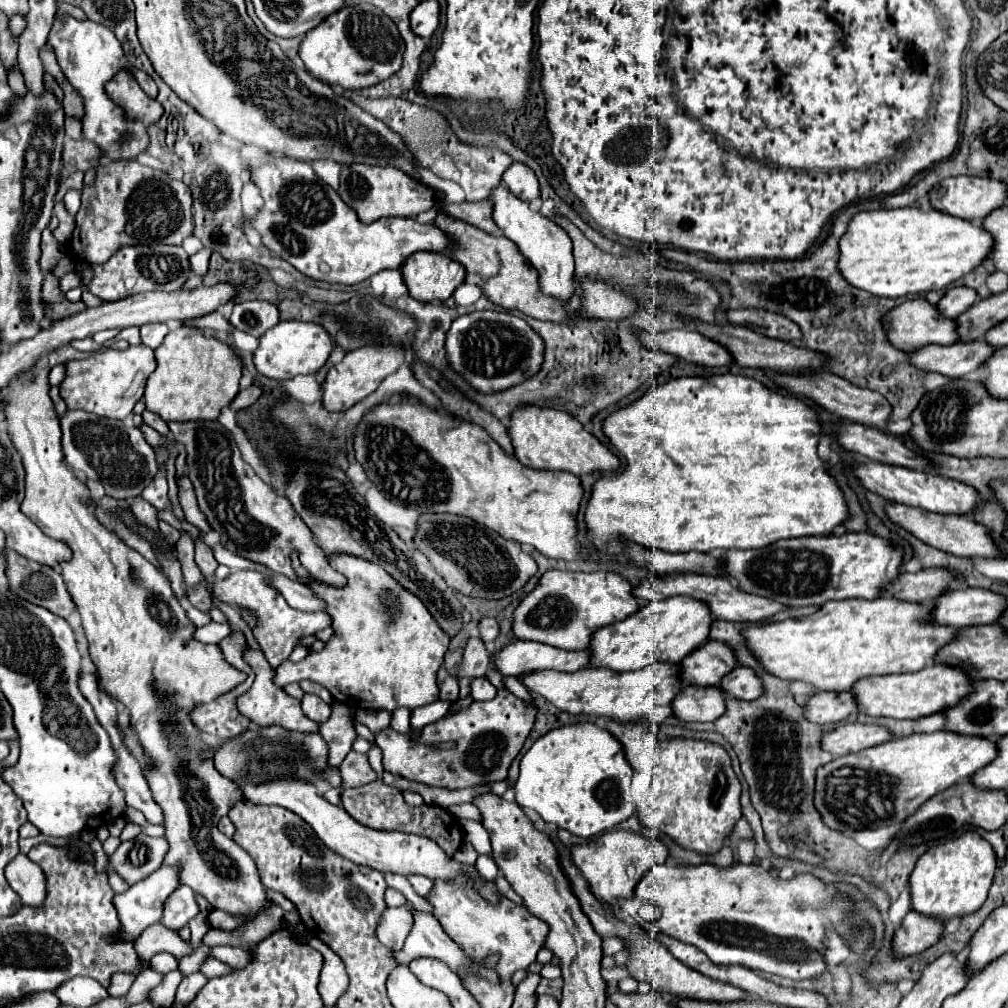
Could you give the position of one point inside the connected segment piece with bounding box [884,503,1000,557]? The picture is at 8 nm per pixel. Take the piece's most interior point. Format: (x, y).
(960, 535)

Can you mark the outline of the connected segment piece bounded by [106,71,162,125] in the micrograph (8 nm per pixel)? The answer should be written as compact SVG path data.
M128 71L114 75L114 79L108 81L106 91L118 105L126 109L126 115L136 121L152 125L162 117L162 105L156 99L150 99Z

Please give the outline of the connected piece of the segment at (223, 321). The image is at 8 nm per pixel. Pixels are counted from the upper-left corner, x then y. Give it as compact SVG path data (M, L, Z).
M214 312L203 317L200 317L193 322L193 327L201 329L205 332L226 333L229 335L234 328L230 322L221 314Z

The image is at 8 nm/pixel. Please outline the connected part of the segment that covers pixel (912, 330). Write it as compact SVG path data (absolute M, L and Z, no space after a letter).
M912 299L912 301L904 301L902 305L894 307L892 311L888 311L884 315L884 333L888 337L888 341L900 349L900 351L918 351L924 345L940 345L940 343L956 343L958 341L958 333L956 333L956 323L952 319L946 319L944 315L940 315L940 311L930 305L926 299Z

